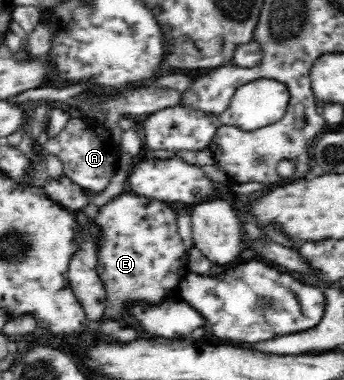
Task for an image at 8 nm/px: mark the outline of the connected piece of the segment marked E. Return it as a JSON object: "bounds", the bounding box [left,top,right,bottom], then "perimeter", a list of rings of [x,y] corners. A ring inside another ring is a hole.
{"bounds":[93,191,188,319],"perimeter":[[[127,191],[120,193],[99,207],[93,224],[97,224],[97,274],[103,282],[105,296],[105,309],[103,318],[125,319],[130,315],[130,309],[139,304],[154,306],[167,298],[177,298],[178,285],[188,271],[188,258],[186,257],[186,246],[177,232],[175,222],[175,210],[161,201],[151,201],[148,197],[137,195]]]}

